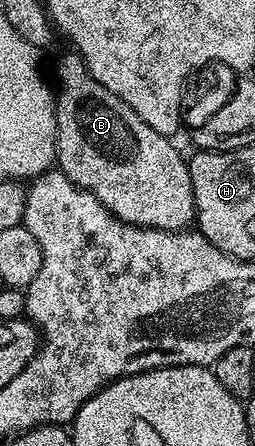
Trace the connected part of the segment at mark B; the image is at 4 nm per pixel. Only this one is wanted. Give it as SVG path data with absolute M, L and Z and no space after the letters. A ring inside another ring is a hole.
M70 49L67 55L58 59L54 67L53 78L56 80L56 160L57 170L66 174L80 189L92 193L100 205L108 208L120 221L137 227L155 227L165 231L180 231L189 228L195 222L194 194L190 164L173 147L165 135L156 133L152 125L140 121L120 97L108 93L100 81L90 75L90 70L78 52Z

